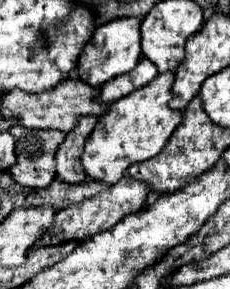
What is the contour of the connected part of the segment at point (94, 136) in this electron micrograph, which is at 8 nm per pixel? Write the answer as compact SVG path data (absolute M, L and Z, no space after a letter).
M173 72L157 74L149 84L109 106L109 112L97 120L85 144L81 162L87 178L113 186L117 184L117 180L121 180L121 176L127 172L131 164L139 160L149 160L161 152L169 136L183 120L183 114L169 106L173 80L175 80Z

